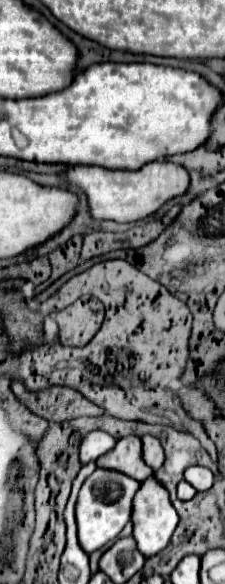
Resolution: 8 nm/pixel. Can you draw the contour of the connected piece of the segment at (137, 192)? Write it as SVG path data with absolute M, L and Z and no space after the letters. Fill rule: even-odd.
M156 160L144 164L140 170L106 170L100 166L72 166L62 172L62 178L80 188L88 198L88 212L94 220L136 222L148 214L154 214L166 200L184 194L190 178L188 172L172 162Z

